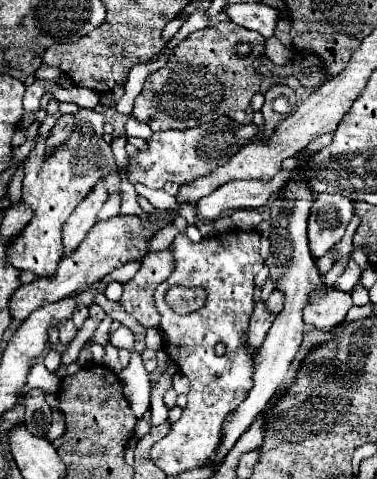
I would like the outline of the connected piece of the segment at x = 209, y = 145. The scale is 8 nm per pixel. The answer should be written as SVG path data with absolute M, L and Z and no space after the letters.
M226 116L190 130L154 132L146 142L146 150L140 150L136 156L128 158L128 180L132 184L140 182L148 188L164 188L166 182L192 182L194 178L212 174L218 166L224 166L242 146L246 146L256 136L256 132L258 126L240 124L238 128L238 122Z

